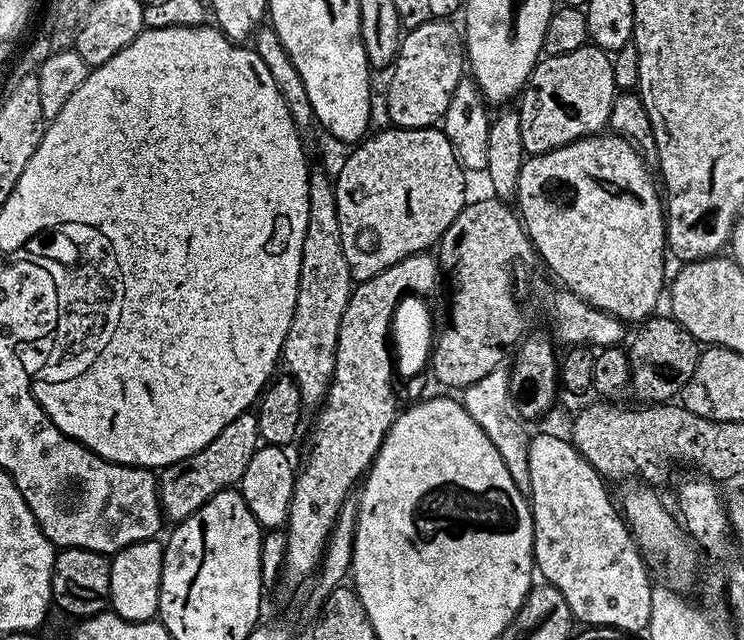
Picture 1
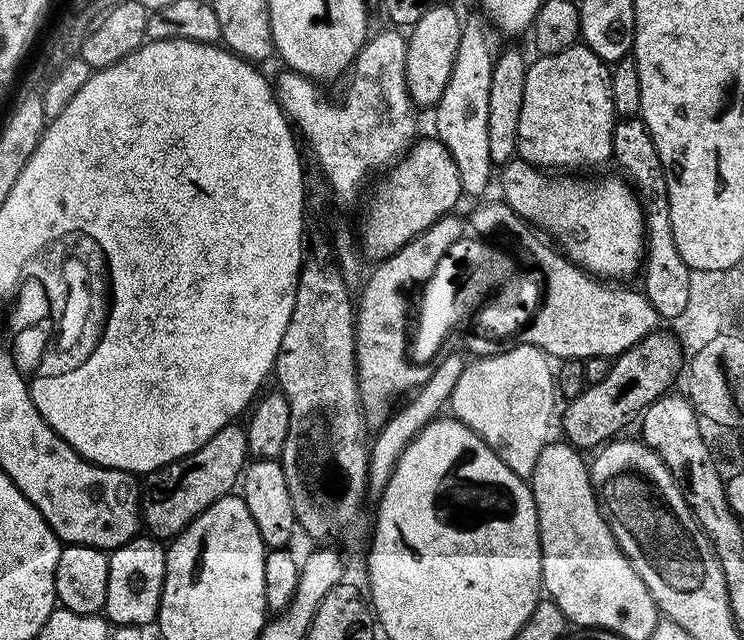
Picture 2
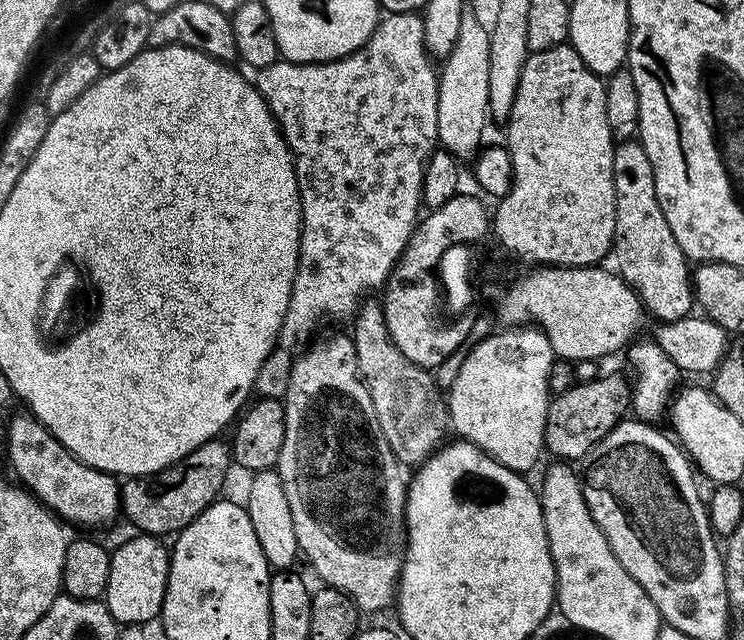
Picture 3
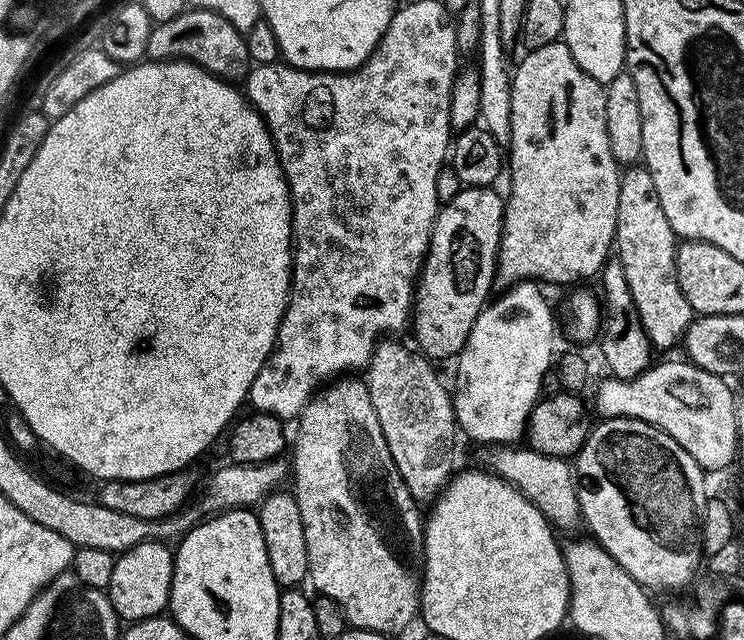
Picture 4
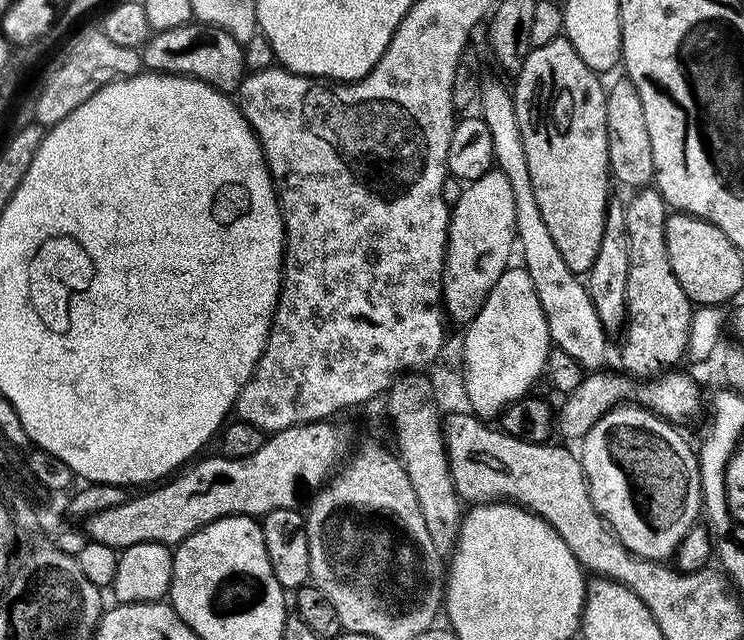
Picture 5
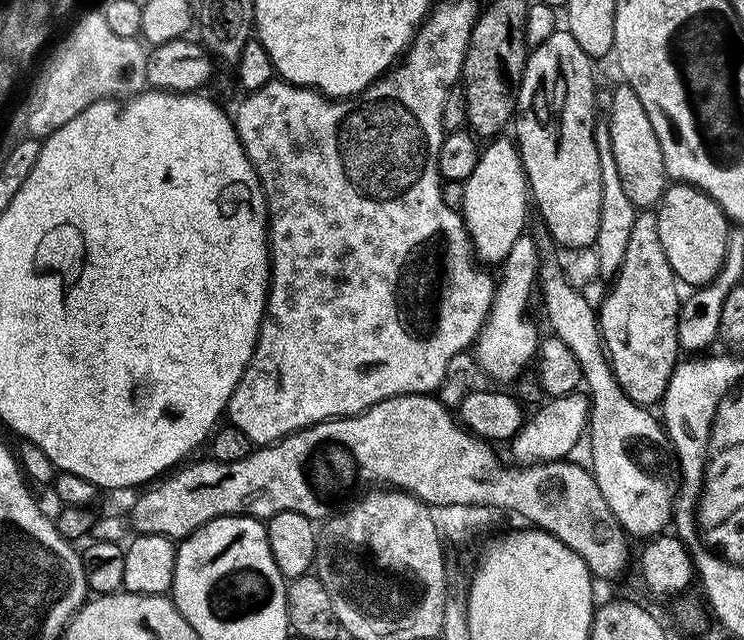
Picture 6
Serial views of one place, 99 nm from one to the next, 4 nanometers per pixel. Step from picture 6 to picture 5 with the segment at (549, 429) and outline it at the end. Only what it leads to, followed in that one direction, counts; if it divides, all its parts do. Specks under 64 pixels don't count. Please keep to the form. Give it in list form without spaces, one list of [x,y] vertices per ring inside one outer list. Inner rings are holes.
[[[669,370],[640,383],[619,371],[616,371],[617,373],[604,371],[589,371],[584,380],[578,382],[578,387],[563,397],[564,405],[558,408],[554,428],[557,433],[561,432],[565,436],[565,438],[563,437],[565,441],[579,442],[583,440],[585,434],[594,426],[594,422],[598,422],[598,418],[602,418],[607,412],[611,412],[613,408],[618,408],[625,402],[635,402],[639,407],[649,409],[656,415],[663,416],[669,422],[692,420],[700,412],[702,388],[687,371]]]

